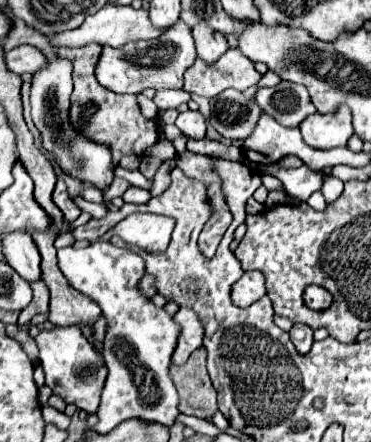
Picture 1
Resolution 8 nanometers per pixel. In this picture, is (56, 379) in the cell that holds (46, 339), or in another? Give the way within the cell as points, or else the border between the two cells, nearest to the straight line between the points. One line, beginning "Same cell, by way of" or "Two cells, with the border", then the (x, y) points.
Same cell, by way of (51, 358)

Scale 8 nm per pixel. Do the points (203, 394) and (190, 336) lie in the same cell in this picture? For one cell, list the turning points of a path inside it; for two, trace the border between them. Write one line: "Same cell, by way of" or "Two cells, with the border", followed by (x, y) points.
Two cells, with the border (172, 365), (186, 364), (187, 360), (191, 357), (191, 354), (195, 353), (195, 350), (198, 350), (200, 347), (202, 347)

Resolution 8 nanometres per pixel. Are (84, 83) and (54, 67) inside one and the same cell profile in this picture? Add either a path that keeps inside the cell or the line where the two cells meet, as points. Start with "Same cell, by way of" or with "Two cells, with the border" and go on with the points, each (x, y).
Two cells, with the border (56, 47), (56, 53), (61, 58), (70, 60), (72, 62), (72, 81), (74, 84), (74, 88), (70, 97), (71, 121)

